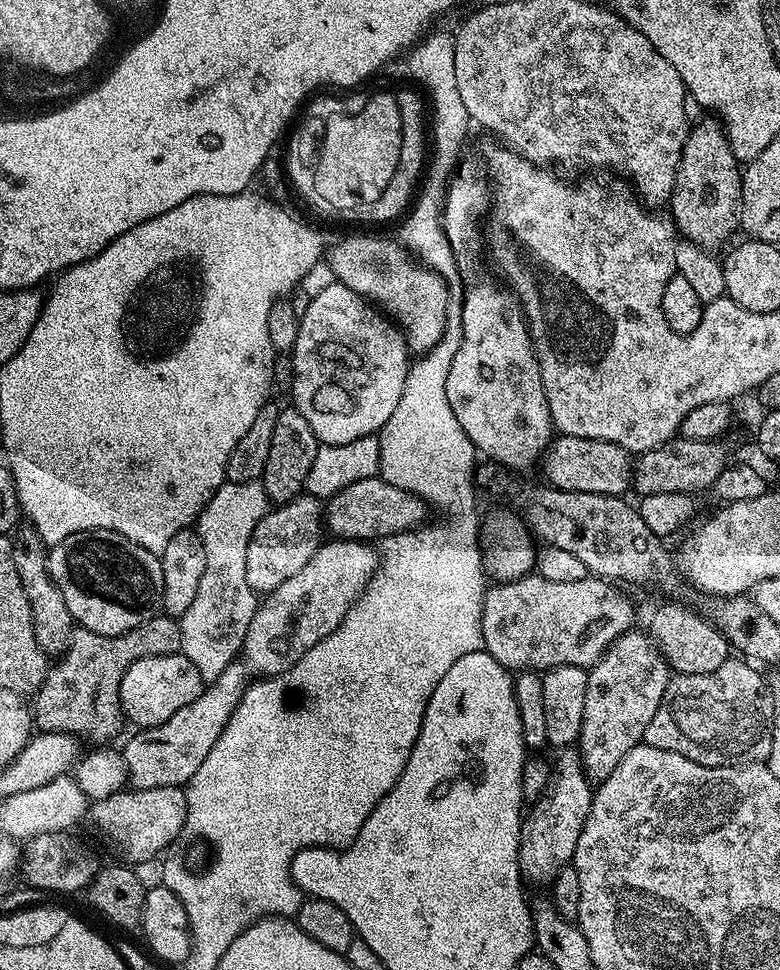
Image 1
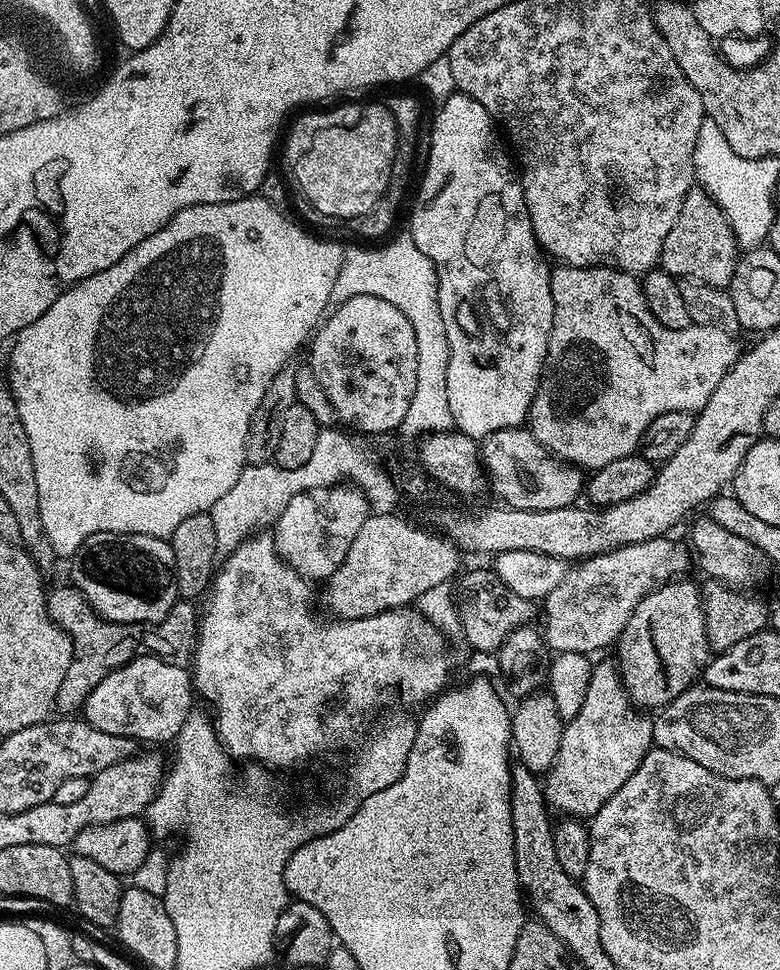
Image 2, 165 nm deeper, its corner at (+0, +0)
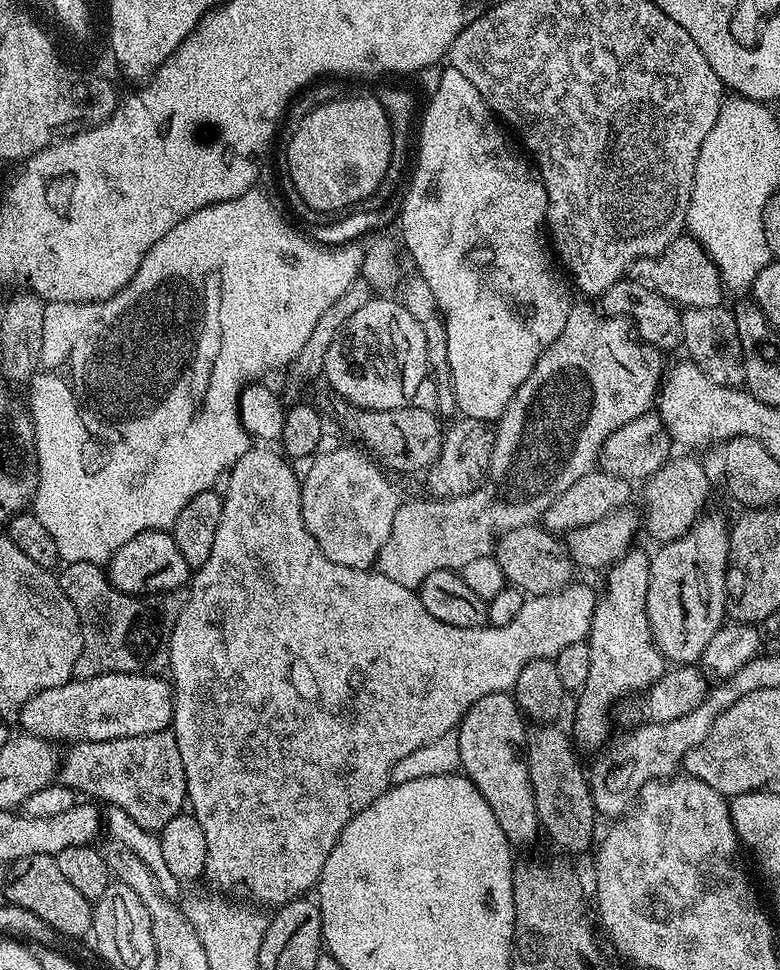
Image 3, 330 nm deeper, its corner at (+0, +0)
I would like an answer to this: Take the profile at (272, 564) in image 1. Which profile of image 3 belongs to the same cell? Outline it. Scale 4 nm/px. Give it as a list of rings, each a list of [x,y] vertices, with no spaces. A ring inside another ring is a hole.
[[[348,446],[319,453],[309,463],[313,464],[308,468],[308,477],[305,475],[300,485],[306,530],[318,542],[322,554],[338,566],[371,569],[382,546],[386,546],[386,538],[390,538],[394,514],[398,514],[402,503],[402,495],[392,485],[393,477],[379,463],[367,459]]]

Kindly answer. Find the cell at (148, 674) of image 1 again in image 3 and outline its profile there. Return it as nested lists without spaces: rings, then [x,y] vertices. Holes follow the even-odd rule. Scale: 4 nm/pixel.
[[[111,672],[89,680],[73,678],[62,686],[54,686],[54,690],[34,694],[22,706],[18,724],[27,735],[53,742],[138,738],[142,734],[163,732],[171,725],[173,691],[173,685],[160,674]]]

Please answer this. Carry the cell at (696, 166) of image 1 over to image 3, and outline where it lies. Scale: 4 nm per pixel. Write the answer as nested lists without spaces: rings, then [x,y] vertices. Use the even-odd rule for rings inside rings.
[[[682,234],[677,240],[670,242],[670,246],[666,246],[666,250],[662,250],[657,256],[635,260],[628,267],[626,276],[642,286],[652,288],[681,309],[702,306],[719,308],[723,301],[720,299],[726,295],[726,289],[720,283],[720,274],[712,265],[708,251],[690,234]]]

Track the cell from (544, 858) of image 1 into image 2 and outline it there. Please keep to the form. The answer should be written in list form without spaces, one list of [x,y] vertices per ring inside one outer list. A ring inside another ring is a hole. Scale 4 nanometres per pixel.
[[[597,663],[590,674],[590,686],[586,690],[586,698],[582,702],[582,710],[574,714],[572,720],[564,725],[562,742],[558,746],[558,758],[554,758],[554,766],[543,777],[544,800],[553,813],[564,818],[591,818],[602,810],[610,798],[622,786],[626,786],[626,778],[638,770],[642,758],[654,747],[652,742],[651,715],[635,710],[627,698],[627,692],[619,680],[619,669],[615,663]]]

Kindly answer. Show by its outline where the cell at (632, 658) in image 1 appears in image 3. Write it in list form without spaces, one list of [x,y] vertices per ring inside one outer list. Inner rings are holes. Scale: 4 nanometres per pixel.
[[[709,511],[701,515],[696,525],[685,536],[659,545],[655,553],[651,553],[648,565],[650,578],[646,590],[646,614],[652,638],[665,661],[673,665],[695,665],[700,655],[706,650],[706,642],[714,638],[714,630],[726,620],[726,593],[728,570],[728,534],[729,521],[723,520],[718,513]]]

